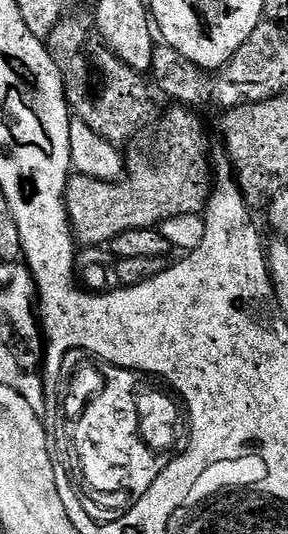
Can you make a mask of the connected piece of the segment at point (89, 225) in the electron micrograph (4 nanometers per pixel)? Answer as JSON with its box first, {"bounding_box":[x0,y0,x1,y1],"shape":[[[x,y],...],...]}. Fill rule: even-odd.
{"bounding_box":[67,106,213,245],"shape":[[[175,106],[172,112],[163,116],[163,121],[156,126],[155,132],[151,132],[143,141],[130,145],[125,156],[125,178],[112,182],[110,180],[98,180],[72,174],[67,180],[67,218],[74,232],[76,241],[83,244],[110,245],[117,234],[134,228],[154,228],[162,226],[167,220],[178,216],[198,216],[207,207],[207,200],[213,191],[213,180],[209,175],[209,156],[207,160],[207,148],[203,145],[203,139],[207,132],[203,124],[194,116],[192,109],[187,106]]]}

